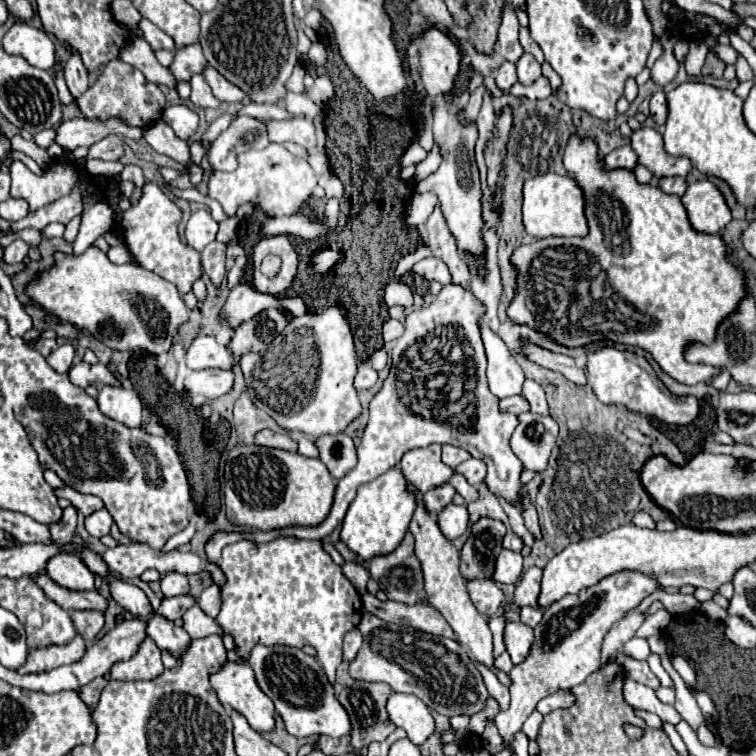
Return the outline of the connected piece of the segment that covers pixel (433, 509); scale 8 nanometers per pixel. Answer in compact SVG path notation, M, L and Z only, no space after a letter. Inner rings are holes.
M446 482L446 484L442 484L442 486L430 488L430 490L422 496L422 500L424 500L426 510L428 510L430 514L438 514L446 504L452 502L454 494L456 494L456 490Z

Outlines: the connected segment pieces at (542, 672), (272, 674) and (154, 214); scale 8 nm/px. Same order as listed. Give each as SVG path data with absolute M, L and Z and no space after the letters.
M616 572L614 576L606 576L598 584L584 588L574 596L564 596L558 604L552 604L544 610L542 622L534 628L534 644L530 656L512 668L510 672L510 708L500 712L494 718L494 724L500 730L500 736L512 744L514 732L518 732L524 720L536 710L538 700L558 690L568 690L576 684L582 684L592 672L600 668L600 646L606 632L626 616L642 598L656 592L660 586L646 574L640 572Z
M256 646L250 654L248 664L256 674L260 690L274 702L276 712L282 716L286 730L292 736L346 736L350 734L350 720L342 704L338 704L332 684L328 684L322 666L314 656L304 654L290 646Z
M144 184L142 198L136 206L130 206L126 212L122 212L116 222L122 230L124 242L128 250L136 256L138 264L146 270L156 272L158 276L172 282L180 294L192 290L192 282L200 278L200 254L182 244L178 238L178 222L182 218L180 208L156 186L156 184Z

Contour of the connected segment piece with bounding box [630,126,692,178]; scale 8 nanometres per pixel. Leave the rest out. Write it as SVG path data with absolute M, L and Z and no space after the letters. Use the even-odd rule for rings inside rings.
M640 126L632 132L632 150L638 156L638 164L646 166L656 178L662 176L688 176L692 164L684 156L670 156L662 148L662 136L656 128Z

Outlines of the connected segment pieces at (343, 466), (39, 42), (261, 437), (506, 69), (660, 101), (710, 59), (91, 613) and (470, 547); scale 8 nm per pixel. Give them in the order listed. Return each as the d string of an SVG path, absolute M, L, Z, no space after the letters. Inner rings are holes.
M346 432L320 436L316 438L316 446L320 452L320 460L336 480L346 476L346 472L356 466L356 446Z
M16 22L2 38L2 46L8 54L20 54L30 66L50 70L54 64L54 42L44 30Z
M272 430L256 432L254 442L260 444L260 446L266 446L266 448L282 448L284 450L288 446L288 450L296 450L296 442L290 436L278 434L278 432L272 432Z
M502 62L500 70L498 70L498 76L496 76L496 86L502 88L502 90L510 90L516 82L518 82L516 66L512 62Z
M662 90L654 92L650 98L650 116L658 126L666 122L666 94Z
M708 54L702 74L704 74L704 76L716 76L716 78L720 78L722 72L724 72L724 66L726 66L726 64L724 64L722 60L718 60L714 54Z
M76 610L76 612L72 612L72 622L76 626L76 632L86 642L92 642L104 628L104 614L96 612L96 610Z
M480 518L470 526L470 538L460 550L460 572L466 580L490 578L496 554L502 550L506 526L500 520Z

